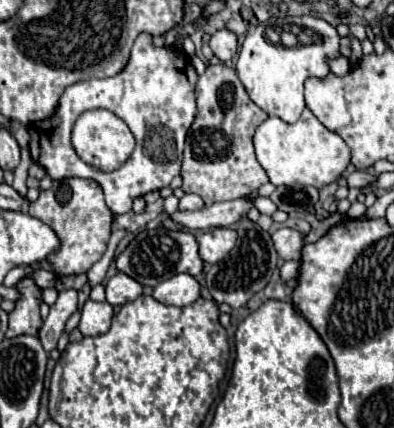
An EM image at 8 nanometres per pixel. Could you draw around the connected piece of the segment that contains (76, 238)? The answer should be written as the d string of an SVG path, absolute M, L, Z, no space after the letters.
M91 179L55 181L49 191L41 191L39 199L29 203L25 213L41 219L57 233L61 247L47 257L47 261L53 265L57 275L67 277L67 275L87 273L91 265L103 257L107 241L111 237L113 213L107 209L103 199L103 189L99 187L97 181Z

